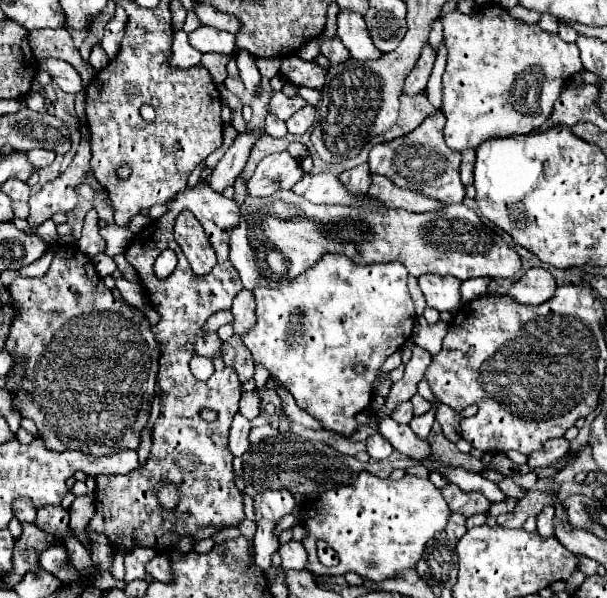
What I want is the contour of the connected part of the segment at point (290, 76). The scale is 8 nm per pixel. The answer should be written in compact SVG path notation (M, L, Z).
M289 55L281 59L279 77L285 81L297 85L297 87L309 87L309 89L321 89L325 81L327 71L323 71L321 65L315 61L305 61L297 55Z

